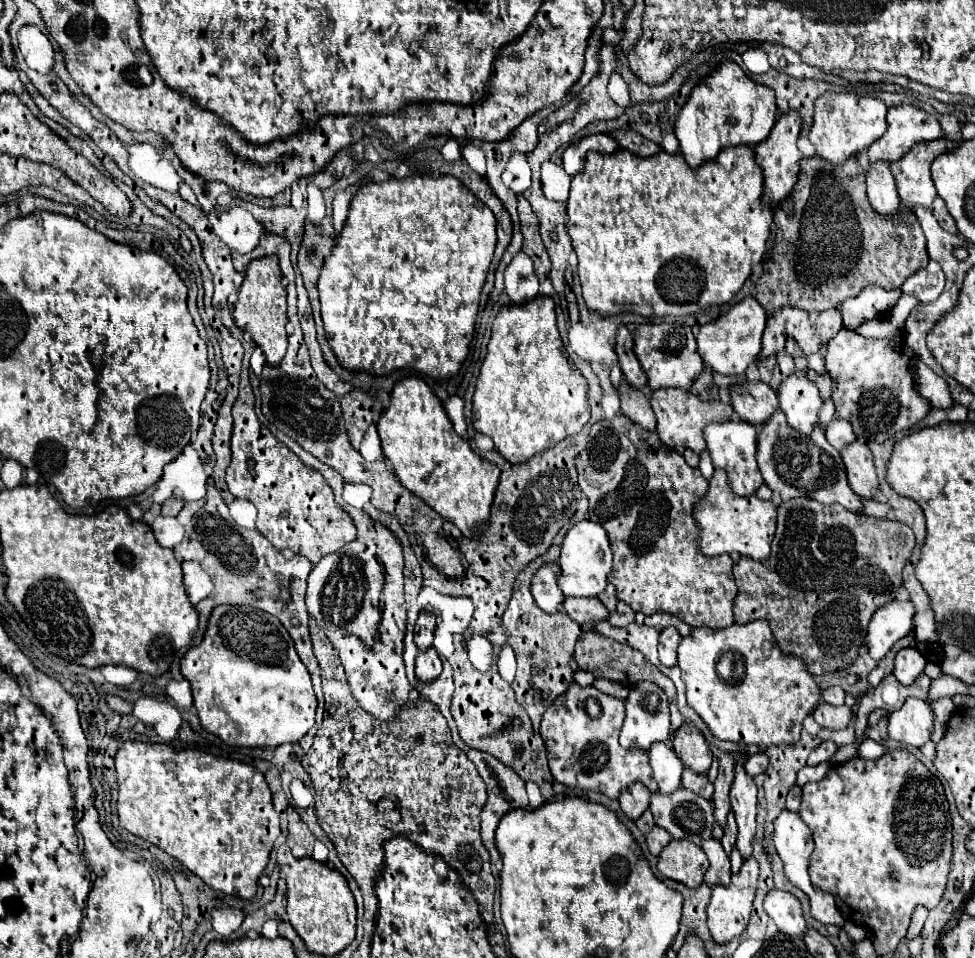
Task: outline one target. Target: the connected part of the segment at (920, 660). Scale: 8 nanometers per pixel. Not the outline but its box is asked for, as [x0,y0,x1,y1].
[894,648,926,686]

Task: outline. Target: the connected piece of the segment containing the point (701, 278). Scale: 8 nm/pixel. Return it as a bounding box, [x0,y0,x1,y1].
[568,144,774,316]

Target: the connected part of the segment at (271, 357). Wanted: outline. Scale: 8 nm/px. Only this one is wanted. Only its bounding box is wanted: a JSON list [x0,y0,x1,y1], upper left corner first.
[234,256,288,366]

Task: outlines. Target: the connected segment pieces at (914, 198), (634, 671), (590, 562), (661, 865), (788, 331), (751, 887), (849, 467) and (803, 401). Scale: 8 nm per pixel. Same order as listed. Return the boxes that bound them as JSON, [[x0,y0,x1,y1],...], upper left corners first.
[[890,138,952,208],[574,630,676,700],[558,520,612,598],[658,840,708,888],[762,306,844,356],[708,858,758,942],[840,440,878,498],[778,372,822,434]]

